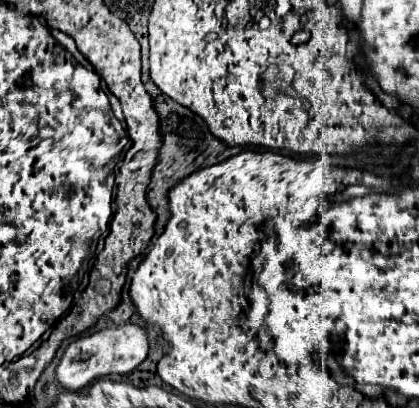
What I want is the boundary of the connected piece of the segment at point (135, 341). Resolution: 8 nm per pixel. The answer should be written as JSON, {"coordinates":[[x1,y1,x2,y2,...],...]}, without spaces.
{"coordinates":[[122,324,122,326,110,326,106,330,94,332,90,336,76,338,64,352,56,376,60,384,68,390,82,390,90,382,94,382,100,376,108,374,128,374,136,366,140,366,148,356,148,336,146,330,138,324]]}

